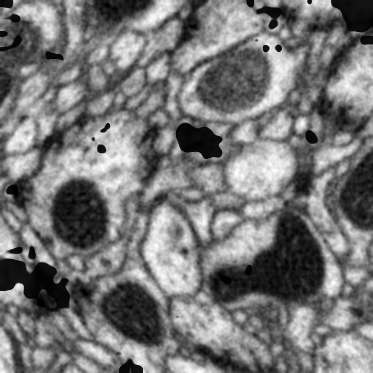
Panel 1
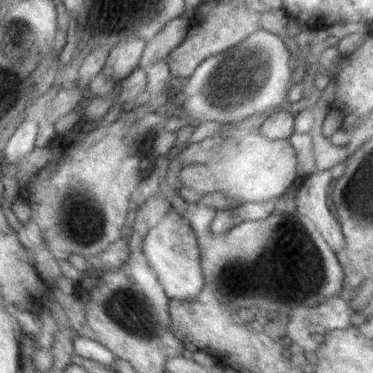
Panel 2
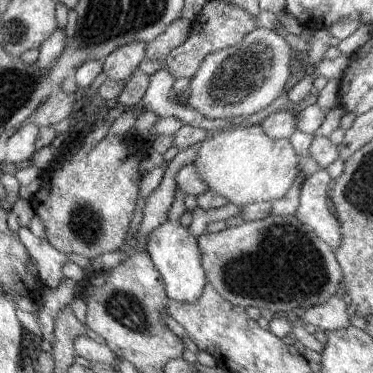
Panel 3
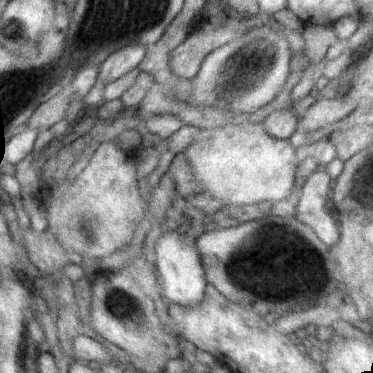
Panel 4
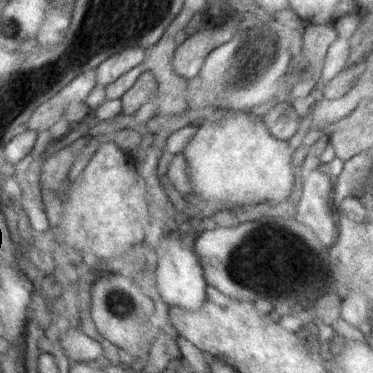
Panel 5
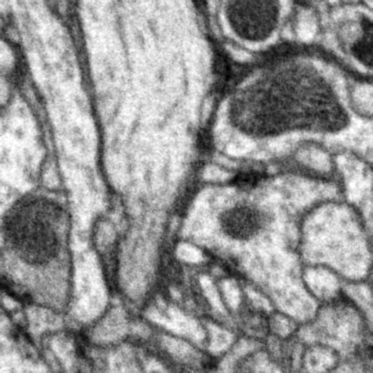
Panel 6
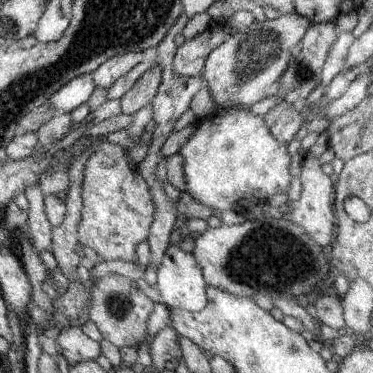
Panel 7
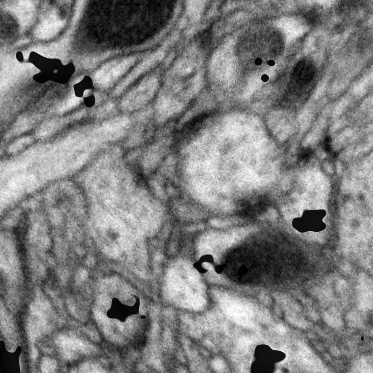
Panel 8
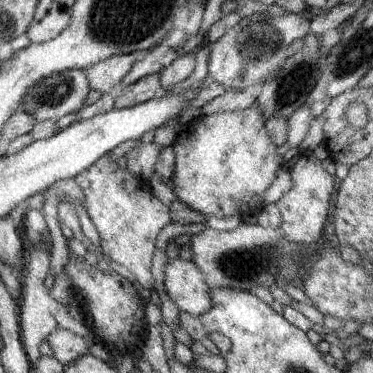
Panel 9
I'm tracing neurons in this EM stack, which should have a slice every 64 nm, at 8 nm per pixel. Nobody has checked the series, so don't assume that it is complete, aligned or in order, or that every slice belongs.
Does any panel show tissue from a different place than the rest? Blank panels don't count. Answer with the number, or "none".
6

